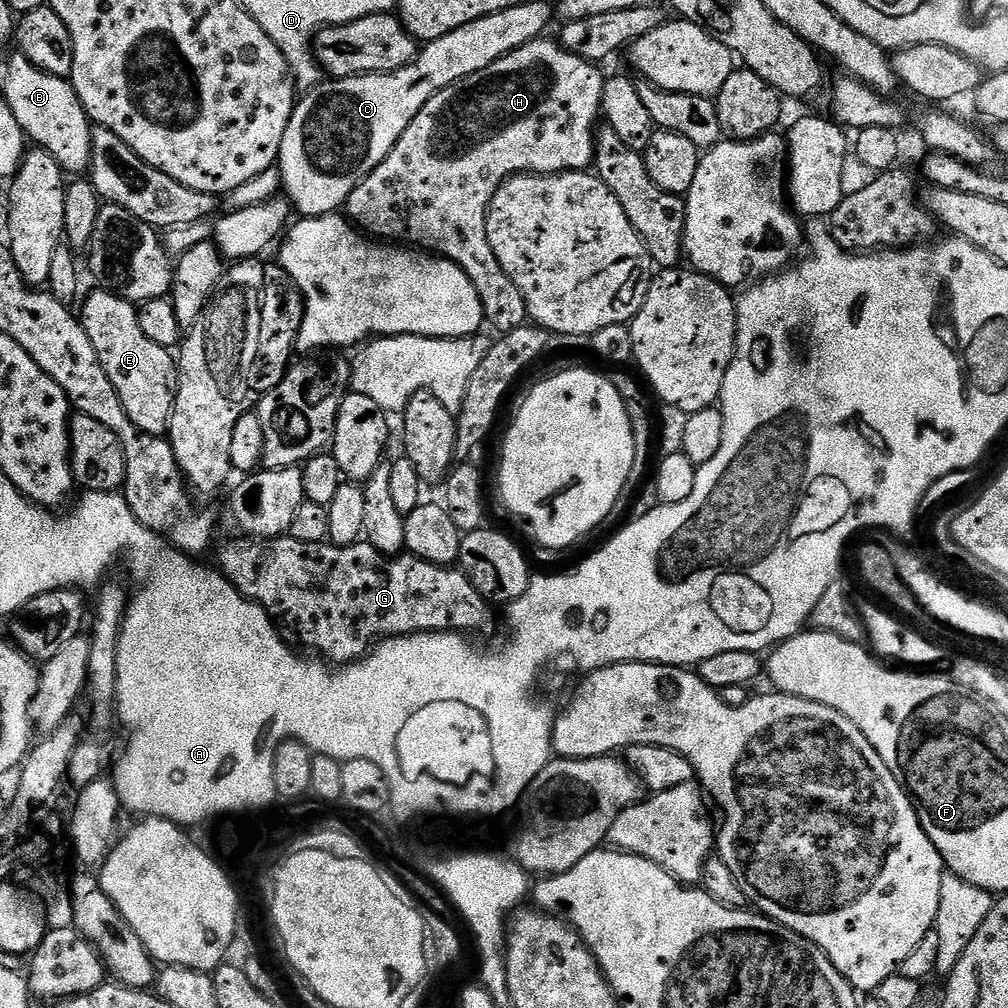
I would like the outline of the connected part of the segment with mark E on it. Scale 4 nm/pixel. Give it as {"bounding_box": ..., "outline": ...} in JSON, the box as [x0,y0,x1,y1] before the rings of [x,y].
{"bounding_box":[78,291,177,436],"outline":[[[95,291],[85,298],[84,309],[78,312],[86,338],[90,338],[94,354],[98,354],[102,370],[106,370],[106,378],[110,378],[126,414],[130,414],[130,422],[134,422],[138,430],[146,430],[146,434],[164,436],[176,401],[177,361],[169,349],[146,338],[142,326],[138,326],[137,305],[112,292]]]}

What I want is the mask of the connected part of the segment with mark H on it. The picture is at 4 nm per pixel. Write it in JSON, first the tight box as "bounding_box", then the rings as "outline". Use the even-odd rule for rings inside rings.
{"bounding_box":[346,39,606,334],"outline":[[[548,39],[532,40],[526,46],[498,58],[498,62],[486,66],[486,70],[482,70],[478,74],[470,74],[465,80],[454,82],[450,86],[446,86],[446,90],[434,94],[434,98],[430,98],[430,102],[426,102],[426,106],[422,106],[422,110],[418,110],[414,122],[410,122],[410,126],[406,126],[406,130],[402,134],[402,138],[398,138],[394,150],[390,150],[388,157],[356,187],[354,194],[350,194],[346,205],[347,219],[357,229],[367,233],[369,237],[379,238],[384,242],[399,242],[404,246],[415,246],[429,254],[442,256],[459,266],[470,278],[470,282],[474,282],[474,290],[478,290],[478,298],[482,298],[485,321],[489,325],[493,324],[498,330],[497,333],[500,334],[525,327],[529,314],[518,286],[514,286],[514,282],[510,282],[506,270],[502,270],[498,258],[494,258],[494,250],[490,250],[490,238],[486,238],[486,214],[494,194],[509,176],[521,174],[555,176],[557,172],[579,172],[587,169],[593,163],[596,155],[596,131],[598,121],[602,116],[600,103],[606,79],[605,73],[600,73],[596,69],[599,67],[593,61],[578,58],[578,54],[570,54],[570,50],[566,50],[555,39]]]}

